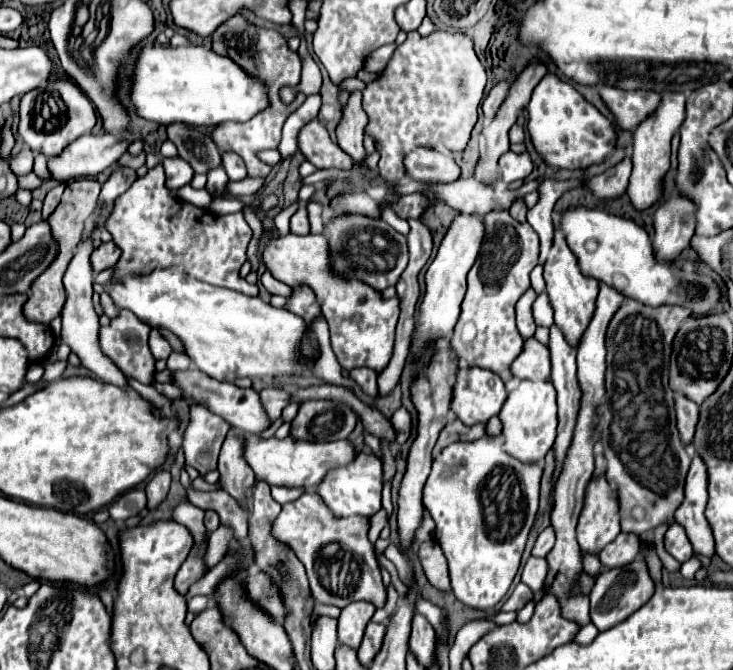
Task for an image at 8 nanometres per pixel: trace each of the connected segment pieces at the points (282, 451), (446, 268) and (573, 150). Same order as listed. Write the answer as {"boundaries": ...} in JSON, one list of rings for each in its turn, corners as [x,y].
{"boundaries":[[[[244,433],[246,437],[246,461],[252,467],[256,481],[266,481],[268,485],[286,485],[286,487],[302,487],[302,489],[314,489],[322,477],[334,465],[348,465],[354,459],[356,447],[350,439],[342,439],[336,443],[310,443],[310,441],[294,441],[292,437],[286,439],[260,439]]],[[[456,215],[448,233],[444,235],[436,259],[430,263],[426,271],[426,293],[420,303],[420,321],[416,323],[414,331],[414,349],[416,353],[430,341],[430,339],[442,339],[448,337],[448,333],[454,329],[458,315],[460,315],[460,303],[466,293],[466,273],[474,265],[484,237],[484,225],[480,215]]],[[[548,73],[532,93],[528,103],[528,131],[536,151],[552,167],[584,169],[602,161],[616,141],[616,133],[610,121],[590,105],[568,81],[554,73]]]]}

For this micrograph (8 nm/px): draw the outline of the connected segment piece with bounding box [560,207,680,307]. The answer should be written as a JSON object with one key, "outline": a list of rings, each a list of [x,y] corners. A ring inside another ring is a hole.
{"outline":[[[568,209],[562,217],[562,231],[568,247],[576,253],[584,275],[606,281],[622,295],[632,297],[650,307],[670,305],[670,289],[674,281],[680,281],[680,269],[672,261],[658,261],[654,257],[652,241],[648,233],[630,219],[608,215],[598,209]]]}

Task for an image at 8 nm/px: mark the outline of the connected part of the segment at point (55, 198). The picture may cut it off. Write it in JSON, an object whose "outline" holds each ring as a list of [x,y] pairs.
{"outline":[[[56,185],[56,187],[46,195],[46,199],[44,199],[42,207],[42,215],[44,215],[44,219],[46,219],[46,217],[56,209],[56,207],[58,207],[64,187],[66,187],[66,185]]]}

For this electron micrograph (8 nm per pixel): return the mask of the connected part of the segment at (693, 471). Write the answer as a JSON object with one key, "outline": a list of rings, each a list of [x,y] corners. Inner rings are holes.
{"outline":[[[694,455],[688,477],[686,477],[684,501],[676,509],[674,521],[686,529],[686,535],[688,535],[696,553],[712,557],[714,555],[714,539],[712,539],[712,531],[710,531],[710,525],[704,515],[704,509],[708,503],[706,485],[708,485],[706,465],[698,455]]]}

